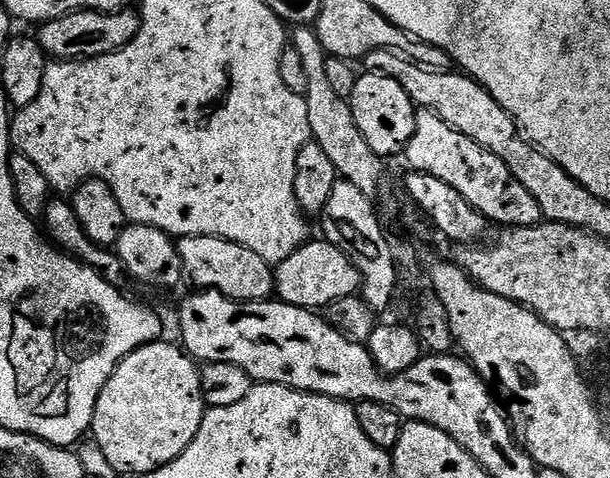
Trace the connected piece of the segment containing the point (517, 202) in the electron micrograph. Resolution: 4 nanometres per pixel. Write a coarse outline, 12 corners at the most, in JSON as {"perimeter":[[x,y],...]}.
{"perimeter":[[418,109],[404,150],[498,227],[543,220],[504,159]]}

